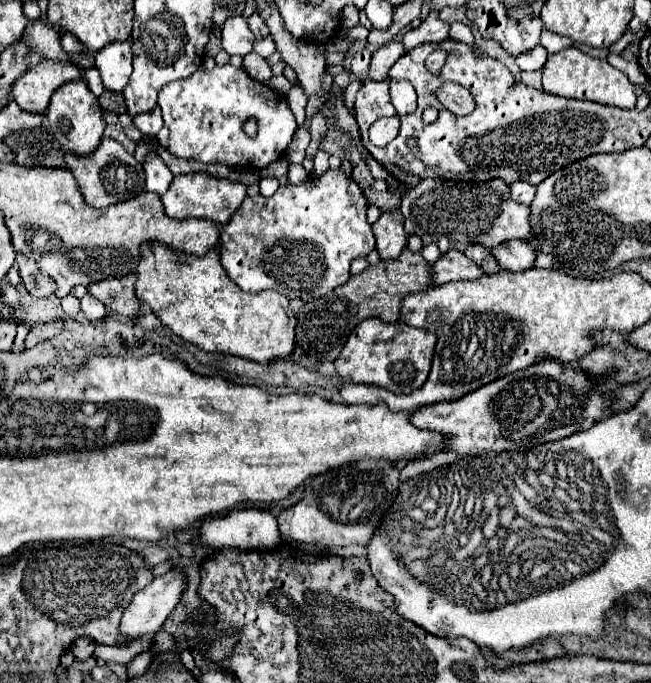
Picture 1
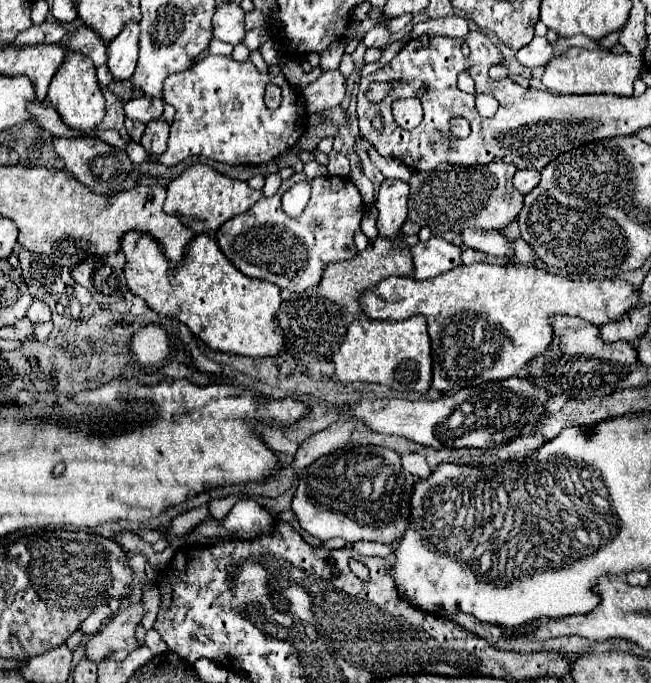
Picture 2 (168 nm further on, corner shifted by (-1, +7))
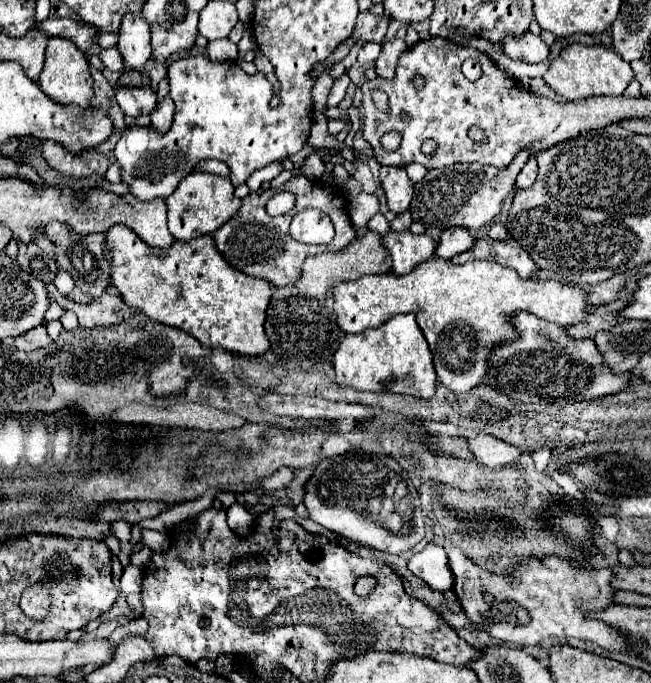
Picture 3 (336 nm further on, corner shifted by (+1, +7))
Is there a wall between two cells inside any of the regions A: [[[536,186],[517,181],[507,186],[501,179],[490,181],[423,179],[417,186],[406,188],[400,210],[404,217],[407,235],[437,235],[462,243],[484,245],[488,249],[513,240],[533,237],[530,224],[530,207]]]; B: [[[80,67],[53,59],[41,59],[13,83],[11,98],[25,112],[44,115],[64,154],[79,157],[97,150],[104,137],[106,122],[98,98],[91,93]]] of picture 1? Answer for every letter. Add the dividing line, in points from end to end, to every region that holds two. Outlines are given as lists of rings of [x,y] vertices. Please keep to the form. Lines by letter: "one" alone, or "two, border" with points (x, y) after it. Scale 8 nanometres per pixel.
A: two, border (509, 186), (509, 194), (517, 202), (527, 205)
B: two, border (82, 78), (66, 82), (62, 85), (50, 97), (44, 114)

